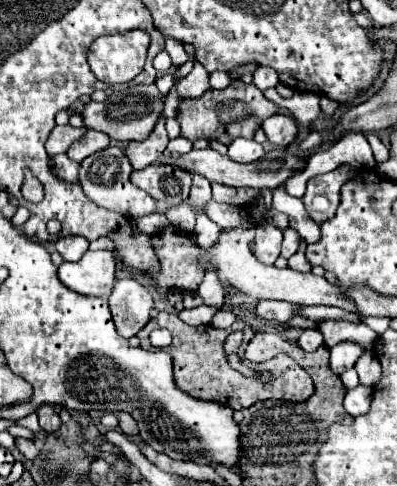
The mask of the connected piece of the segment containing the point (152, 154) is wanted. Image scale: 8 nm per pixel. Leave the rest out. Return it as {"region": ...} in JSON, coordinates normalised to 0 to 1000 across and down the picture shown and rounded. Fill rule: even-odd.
{"region":[[[401,237],[380,278],[365,290],[330,290],[315,307],[315,319],[325,323],[335,348],[360,348],[370,340],[395,335],[395,327],[411,319],[421,294],[426,294],[426,282],[416,270],[416,241]]]}

